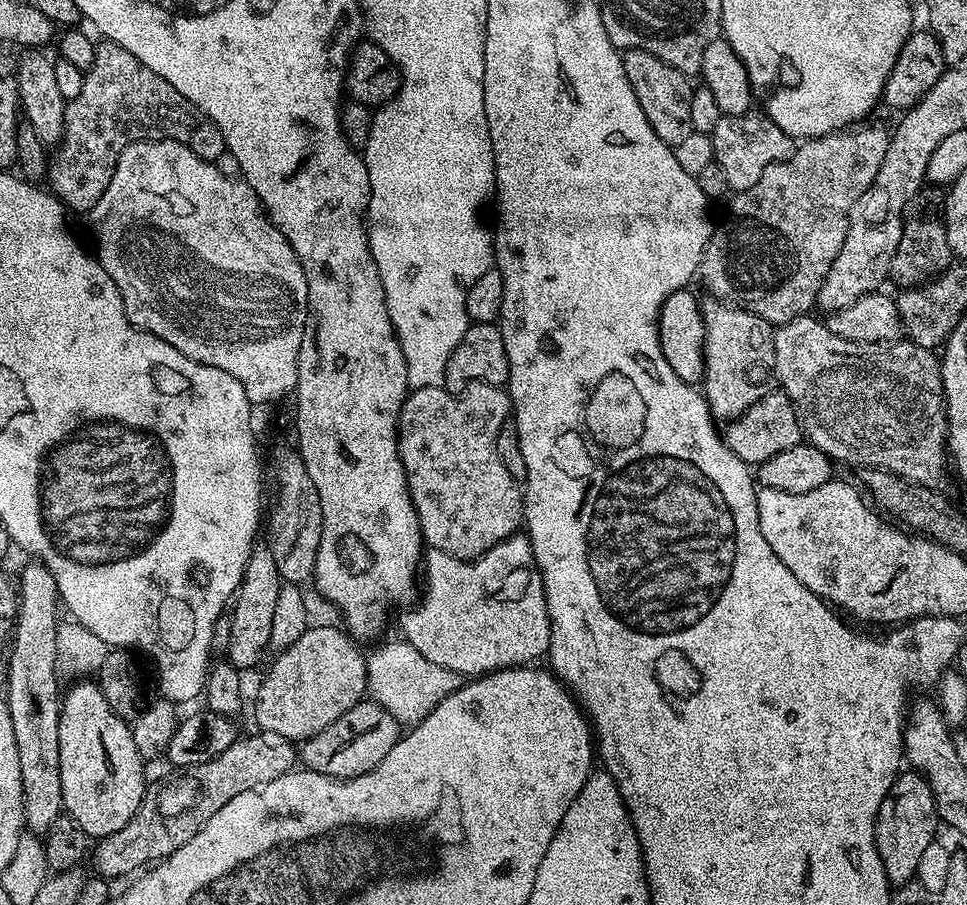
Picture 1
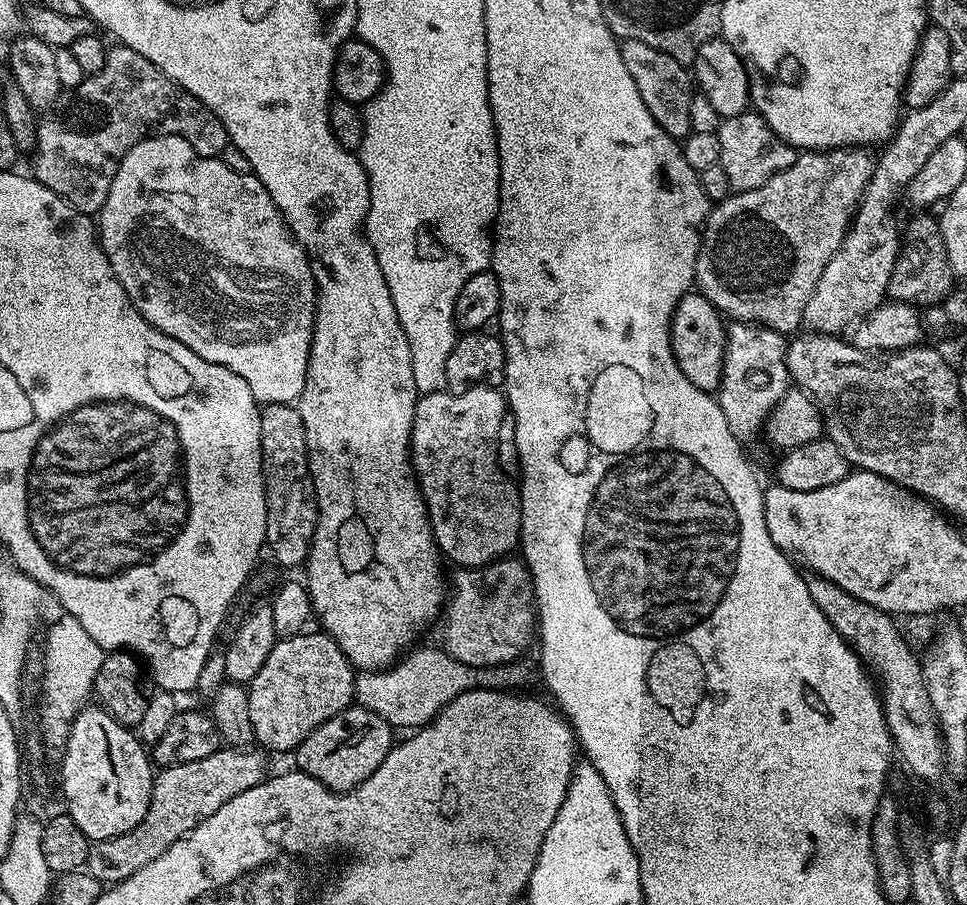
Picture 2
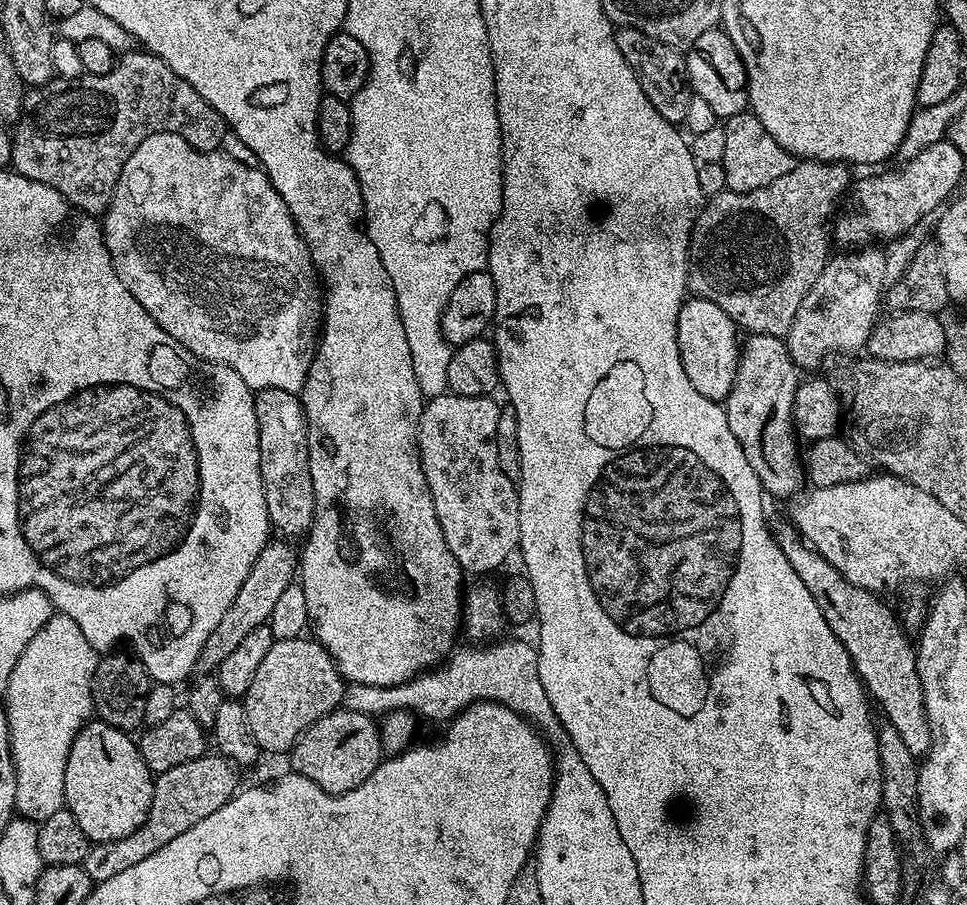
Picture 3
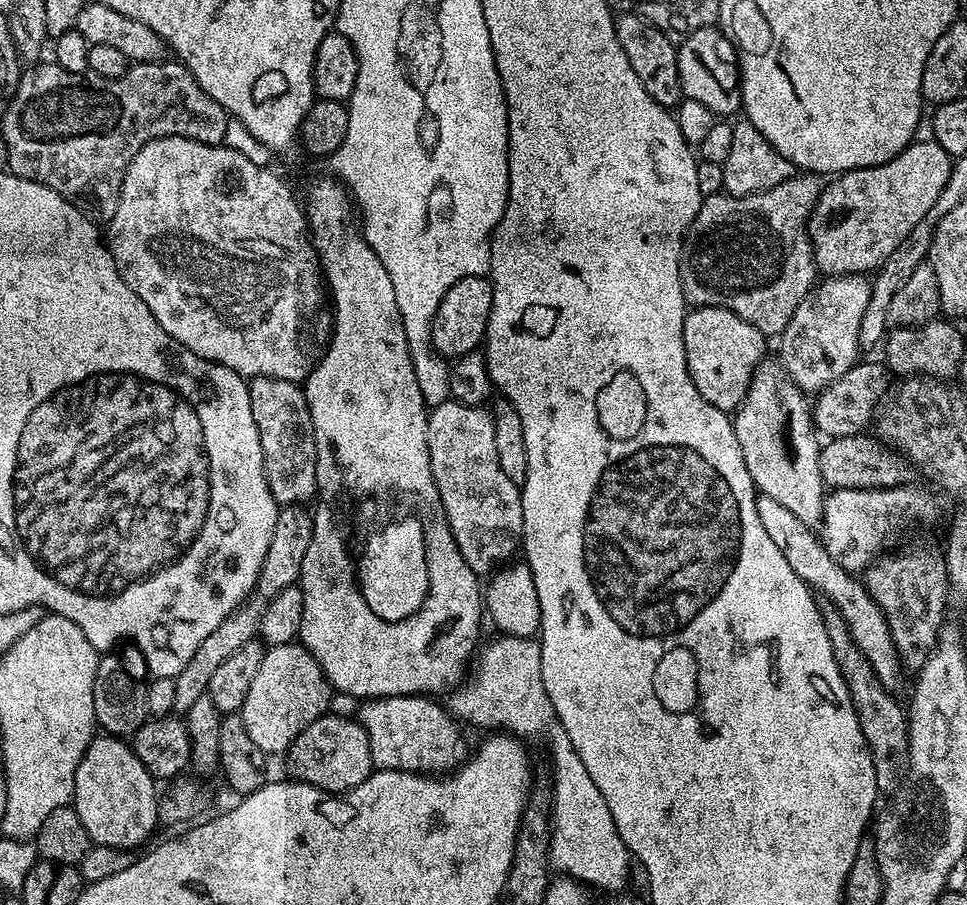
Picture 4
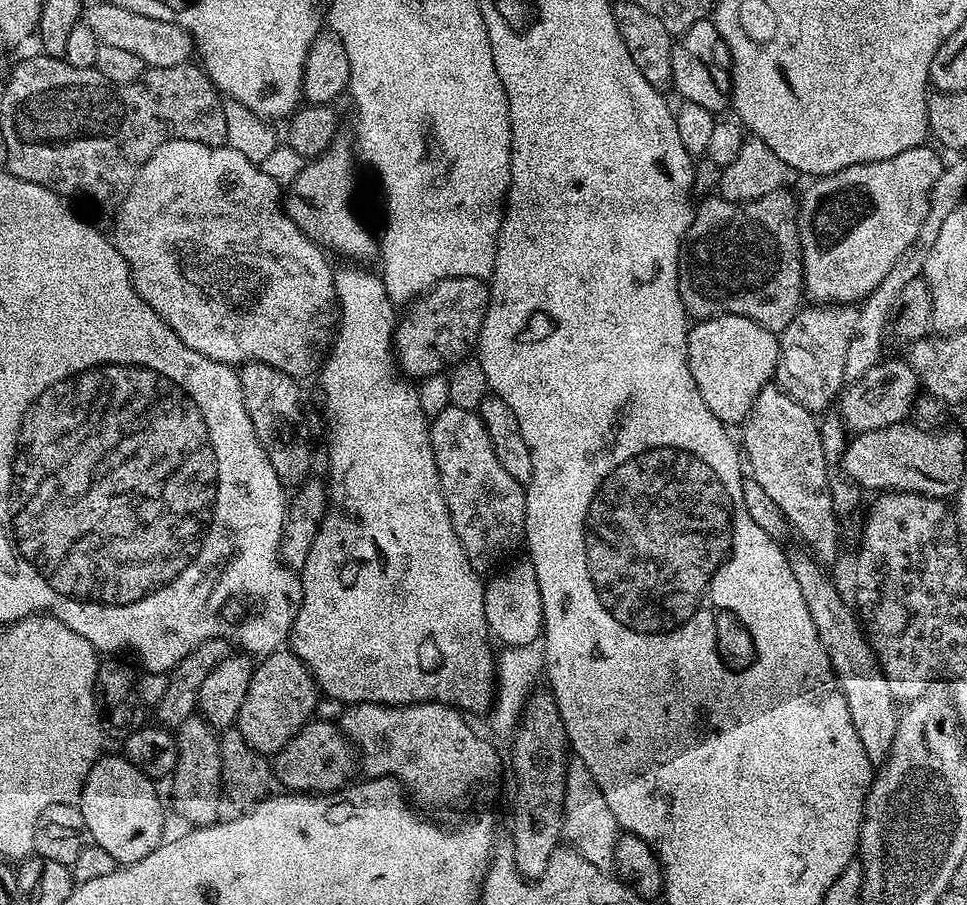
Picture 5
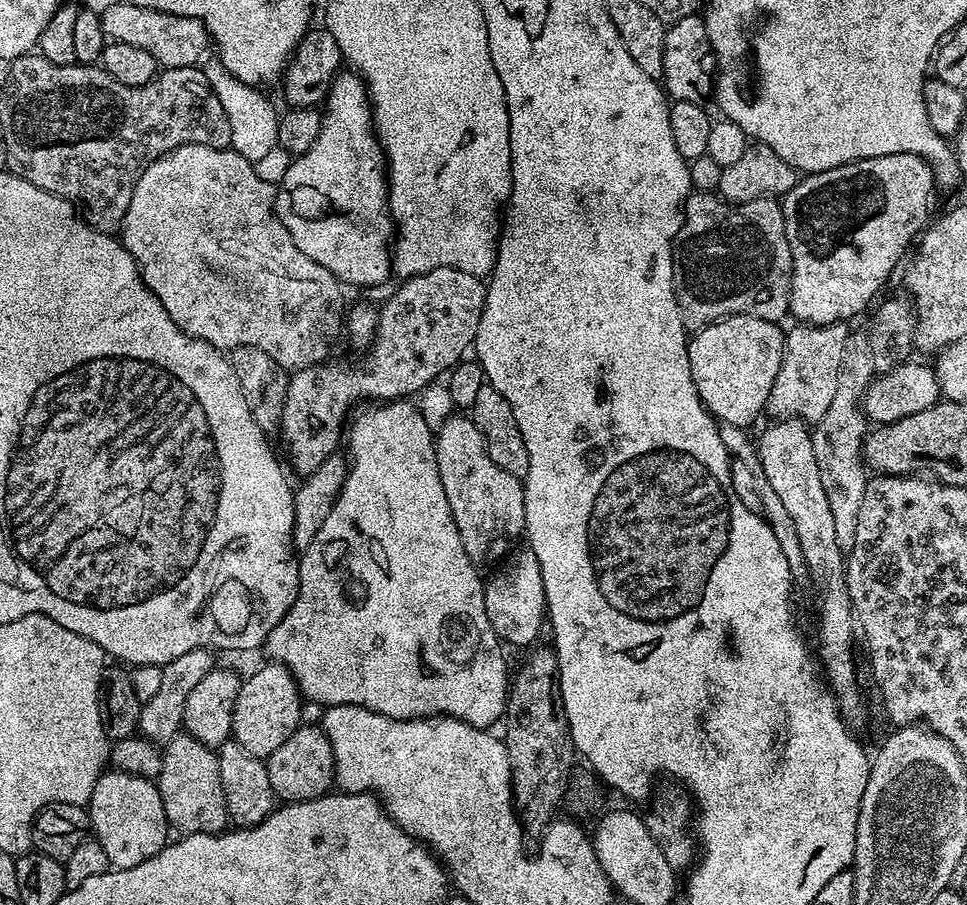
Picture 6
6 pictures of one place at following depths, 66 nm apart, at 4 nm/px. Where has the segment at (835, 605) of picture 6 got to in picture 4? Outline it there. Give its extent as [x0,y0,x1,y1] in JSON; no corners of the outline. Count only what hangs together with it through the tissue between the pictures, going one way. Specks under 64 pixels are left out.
[732,360,826,529]

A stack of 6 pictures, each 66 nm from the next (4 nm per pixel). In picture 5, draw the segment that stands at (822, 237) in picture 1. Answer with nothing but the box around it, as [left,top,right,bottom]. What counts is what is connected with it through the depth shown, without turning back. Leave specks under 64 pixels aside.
[678,190,804,334]

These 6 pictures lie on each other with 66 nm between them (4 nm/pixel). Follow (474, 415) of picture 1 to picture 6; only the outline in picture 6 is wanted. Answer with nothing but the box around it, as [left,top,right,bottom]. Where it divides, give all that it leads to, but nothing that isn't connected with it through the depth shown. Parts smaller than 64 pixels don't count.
[434,415,525,566]

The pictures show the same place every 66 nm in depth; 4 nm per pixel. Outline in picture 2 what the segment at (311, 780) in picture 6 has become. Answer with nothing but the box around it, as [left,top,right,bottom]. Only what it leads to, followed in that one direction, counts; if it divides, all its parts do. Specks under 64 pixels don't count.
[294,706,394,792]

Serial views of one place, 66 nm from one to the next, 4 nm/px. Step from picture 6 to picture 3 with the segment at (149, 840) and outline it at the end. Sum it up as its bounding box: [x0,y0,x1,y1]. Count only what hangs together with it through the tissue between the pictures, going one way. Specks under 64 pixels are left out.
[64,718,154,844]

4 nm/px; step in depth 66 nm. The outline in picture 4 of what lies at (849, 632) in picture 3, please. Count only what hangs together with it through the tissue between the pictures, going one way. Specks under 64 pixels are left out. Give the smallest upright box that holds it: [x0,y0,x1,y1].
[756,494,906,693]

